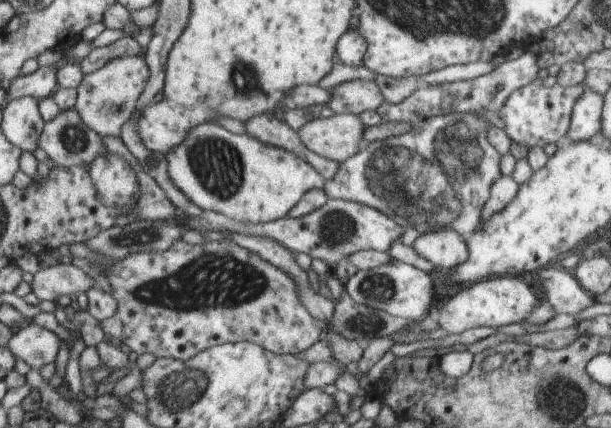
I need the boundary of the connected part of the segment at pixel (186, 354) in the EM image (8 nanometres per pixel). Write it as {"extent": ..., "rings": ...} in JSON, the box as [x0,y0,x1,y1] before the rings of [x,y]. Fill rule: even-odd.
{"extent":[70,239,328,361],"rings":[[[178,239],[167,251],[144,251],[114,263],[106,261],[85,243],[74,244],[70,250],[74,256],[107,266],[104,274],[110,278],[113,295],[119,302],[119,311],[114,318],[102,321],[102,326],[108,339],[138,355],[151,352],[158,359],[166,357],[189,361],[209,348],[242,341],[259,344],[273,353],[296,355],[328,337],[324,334],[327,328],[323,327],[323,320],[318,320],[301,301],[297,281],[289,273],[262,260],[261,256],[242,248],[232,239],[210,240],[197,245]]]}

